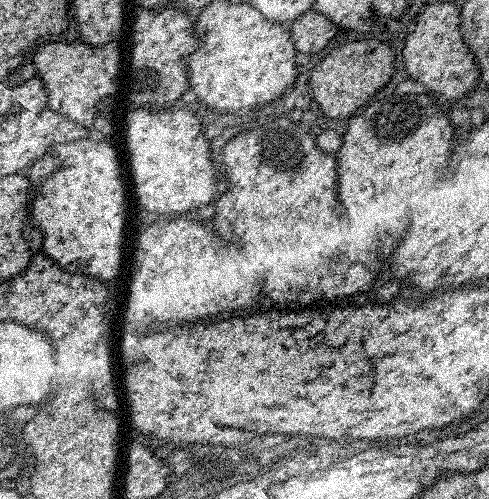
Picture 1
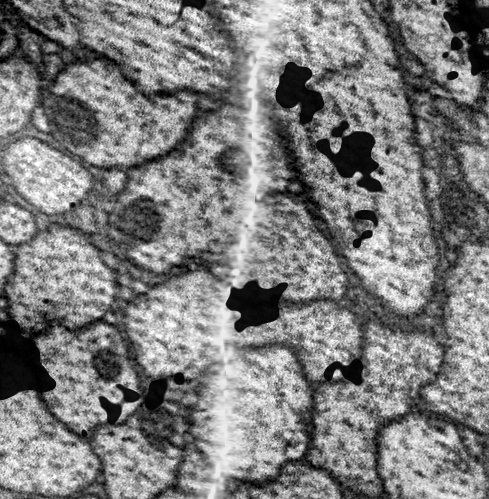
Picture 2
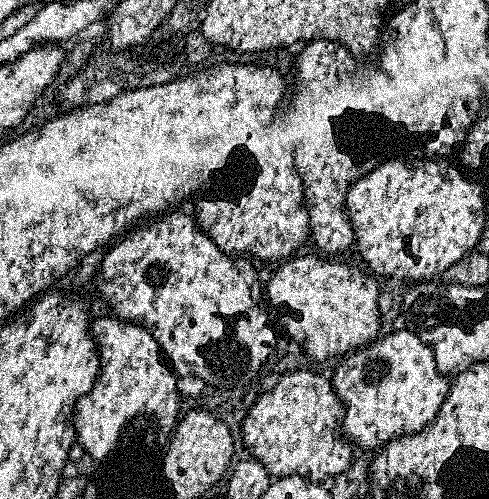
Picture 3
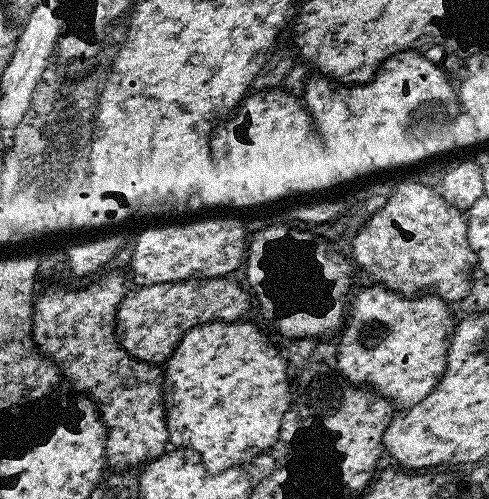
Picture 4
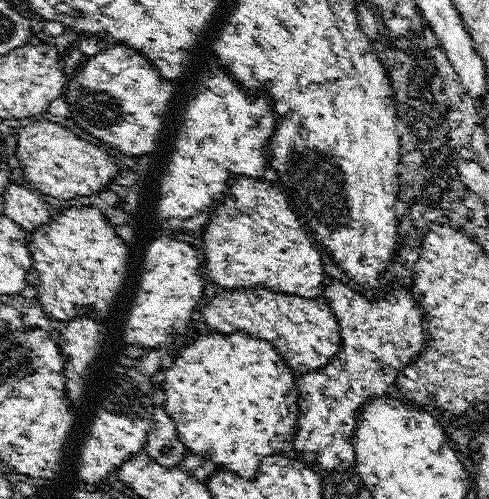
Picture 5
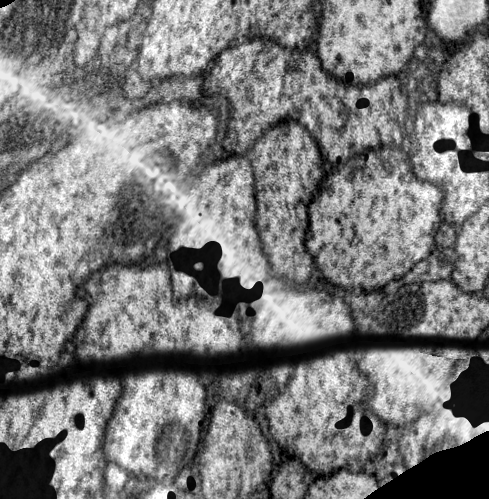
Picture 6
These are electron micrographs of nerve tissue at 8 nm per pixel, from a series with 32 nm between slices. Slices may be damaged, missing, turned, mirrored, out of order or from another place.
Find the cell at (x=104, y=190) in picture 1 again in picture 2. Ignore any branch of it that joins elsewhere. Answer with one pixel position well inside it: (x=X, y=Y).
(x=251, y=407)

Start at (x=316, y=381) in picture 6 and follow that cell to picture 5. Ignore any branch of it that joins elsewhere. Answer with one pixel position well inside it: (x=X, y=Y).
(x=82, y=263)

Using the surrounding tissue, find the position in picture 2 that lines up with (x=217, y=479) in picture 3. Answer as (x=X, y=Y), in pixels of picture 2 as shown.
(x=20, y=190)

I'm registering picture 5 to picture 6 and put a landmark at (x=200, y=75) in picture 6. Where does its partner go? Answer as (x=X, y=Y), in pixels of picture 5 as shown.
(x=408, y=275)

